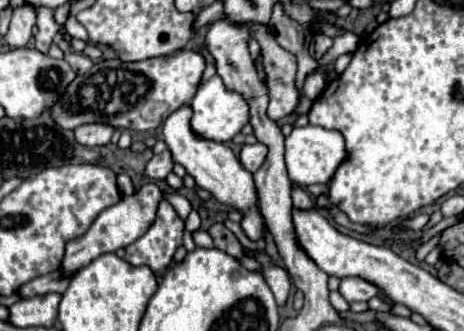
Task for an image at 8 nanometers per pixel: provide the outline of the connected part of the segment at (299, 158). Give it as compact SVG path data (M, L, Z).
M304 126L294 128L286 138L286 168L292 182L300 186L308 184L328 184L338 170L338 166L348 158L348 150L344 138L338 130L326 130L322 126Z

